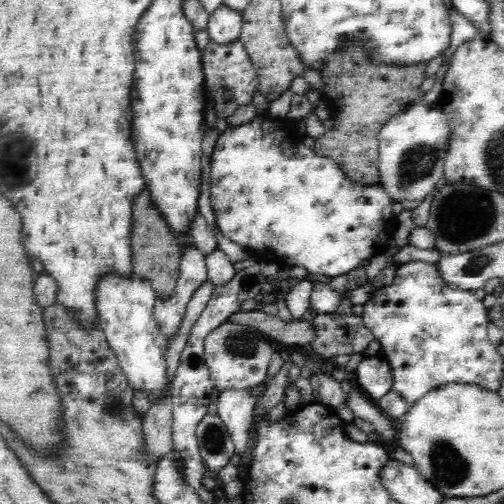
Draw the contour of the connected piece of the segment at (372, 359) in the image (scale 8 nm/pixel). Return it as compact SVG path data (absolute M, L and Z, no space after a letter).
M382 354L364 356L355 368L355 373L355 385L374 402L392 387L392 369Z

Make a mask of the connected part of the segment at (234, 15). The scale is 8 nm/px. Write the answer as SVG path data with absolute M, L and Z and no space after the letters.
M223 4L218 10L211 13L207 31L210 41L218 44L228 44L239 40L242 27L241 13Z

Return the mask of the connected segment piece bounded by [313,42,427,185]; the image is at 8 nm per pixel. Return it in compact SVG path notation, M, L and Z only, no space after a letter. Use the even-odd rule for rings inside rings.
M343 42L338 49L331 52L324 61L320 71L323 84L327 87L326 101L329 108L330 118L334 120L334 128L328 130L315 140L313 148L318 156L330 157L338 163L342 172L352 181L365 185L379 184L379 142L378 130L390 120L391 116L401 113L406 109L414 98L420 94L420 84L424 80L426 63L419 62L413 65L375 65L368 58L368 49L364 56L364 48L360 42Z

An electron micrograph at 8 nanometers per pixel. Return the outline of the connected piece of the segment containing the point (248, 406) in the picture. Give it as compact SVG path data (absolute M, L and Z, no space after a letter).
M227 389L217 396L217 414L227 426L235 452L246 454L256 397L246 390Z

